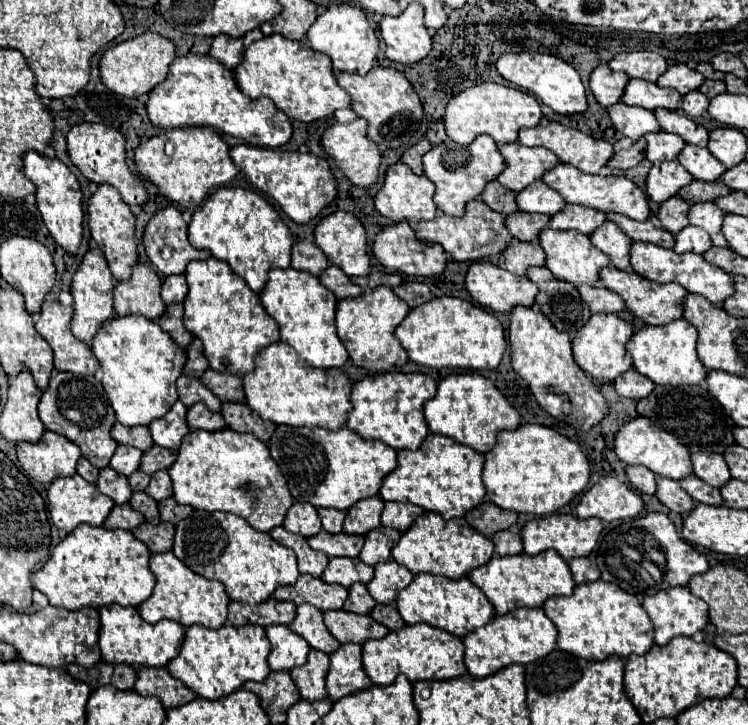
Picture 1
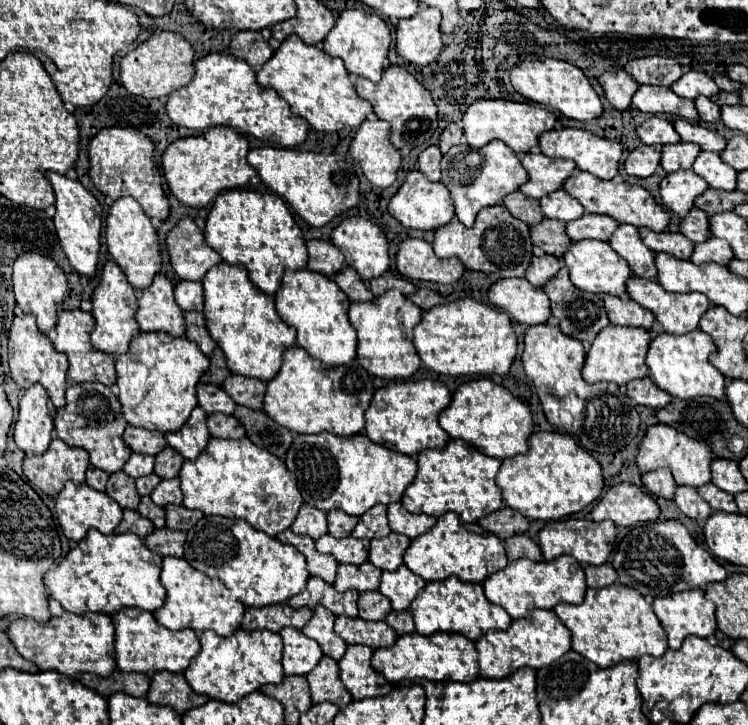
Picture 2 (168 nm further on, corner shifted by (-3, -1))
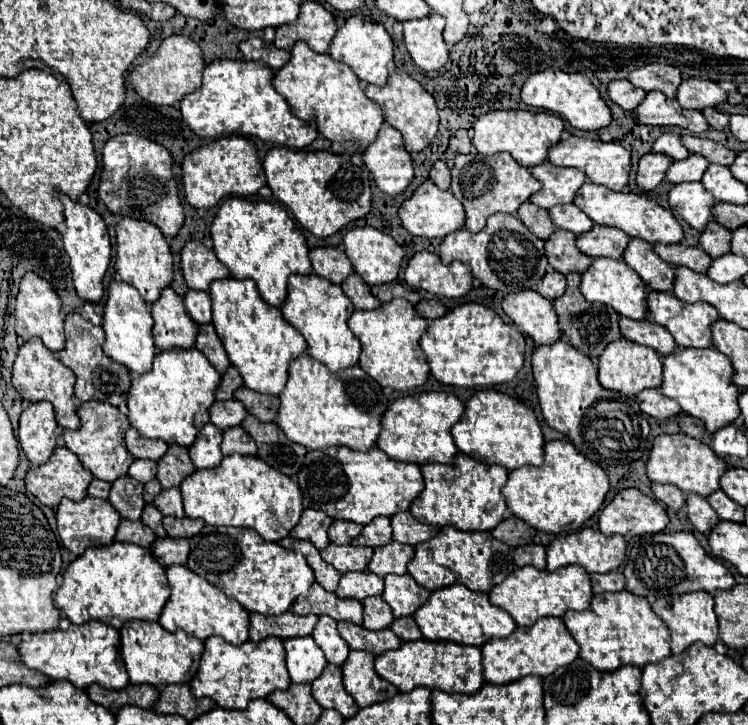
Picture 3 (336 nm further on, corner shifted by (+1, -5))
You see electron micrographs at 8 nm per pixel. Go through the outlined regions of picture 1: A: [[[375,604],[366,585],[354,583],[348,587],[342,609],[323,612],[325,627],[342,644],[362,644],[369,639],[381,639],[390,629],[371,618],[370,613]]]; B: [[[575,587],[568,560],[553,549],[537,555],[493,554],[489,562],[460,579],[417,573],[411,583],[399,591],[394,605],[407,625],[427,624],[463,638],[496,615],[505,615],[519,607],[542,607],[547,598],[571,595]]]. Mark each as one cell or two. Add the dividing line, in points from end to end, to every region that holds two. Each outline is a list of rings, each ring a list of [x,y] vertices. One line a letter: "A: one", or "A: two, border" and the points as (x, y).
A: two, border (342, 609), (352, 613), (369, 614)
B: two, border (466, 577), (482, 592), (496, 614)

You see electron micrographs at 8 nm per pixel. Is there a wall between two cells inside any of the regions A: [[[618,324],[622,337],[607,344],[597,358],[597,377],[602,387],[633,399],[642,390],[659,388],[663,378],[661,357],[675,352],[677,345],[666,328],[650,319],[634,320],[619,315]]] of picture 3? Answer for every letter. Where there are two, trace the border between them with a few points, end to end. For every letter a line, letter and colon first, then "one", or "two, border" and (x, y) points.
A: two, border (622, 337), (648, 345), (662, 355)

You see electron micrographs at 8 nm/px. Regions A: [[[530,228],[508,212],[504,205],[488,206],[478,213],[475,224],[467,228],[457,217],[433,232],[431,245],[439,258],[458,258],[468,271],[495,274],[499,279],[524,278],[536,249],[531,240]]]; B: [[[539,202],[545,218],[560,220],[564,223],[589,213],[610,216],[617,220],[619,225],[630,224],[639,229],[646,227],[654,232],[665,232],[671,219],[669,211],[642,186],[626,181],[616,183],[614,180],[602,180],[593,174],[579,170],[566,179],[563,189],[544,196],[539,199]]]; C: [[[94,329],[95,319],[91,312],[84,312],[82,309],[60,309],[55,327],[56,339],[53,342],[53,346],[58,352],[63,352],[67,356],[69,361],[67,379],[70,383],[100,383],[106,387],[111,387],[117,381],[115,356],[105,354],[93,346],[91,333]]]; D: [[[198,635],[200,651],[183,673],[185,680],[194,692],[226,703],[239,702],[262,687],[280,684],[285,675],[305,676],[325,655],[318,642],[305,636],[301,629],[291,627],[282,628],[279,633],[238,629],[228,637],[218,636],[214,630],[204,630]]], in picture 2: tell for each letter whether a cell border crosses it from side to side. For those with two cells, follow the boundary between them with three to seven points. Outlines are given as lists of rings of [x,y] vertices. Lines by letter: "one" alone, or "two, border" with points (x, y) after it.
A: one
B: two, border (562, 189), (571, 195), (583, 207), (585, 212)
C: one
D: two, border (279, 633), (282, 641), (281, 664), (285, 674)

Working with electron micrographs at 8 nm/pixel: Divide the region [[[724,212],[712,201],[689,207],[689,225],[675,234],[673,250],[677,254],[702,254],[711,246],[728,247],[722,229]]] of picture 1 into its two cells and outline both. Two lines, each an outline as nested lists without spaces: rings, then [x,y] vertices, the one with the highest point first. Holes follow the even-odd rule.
[[[712,201],[700,202],[689,207],[688,221],[690,225],[701,227],[707,231],[712,246],[728,247],[722,229],[724,212]]]
[[[689,224],[679,231],[679,234],[675,234],[675,243],[672,251],[677,254],[686,254],[686,252],[702,254],[708,251],[711,246],[711,238],[709,238],[707,231]]]

